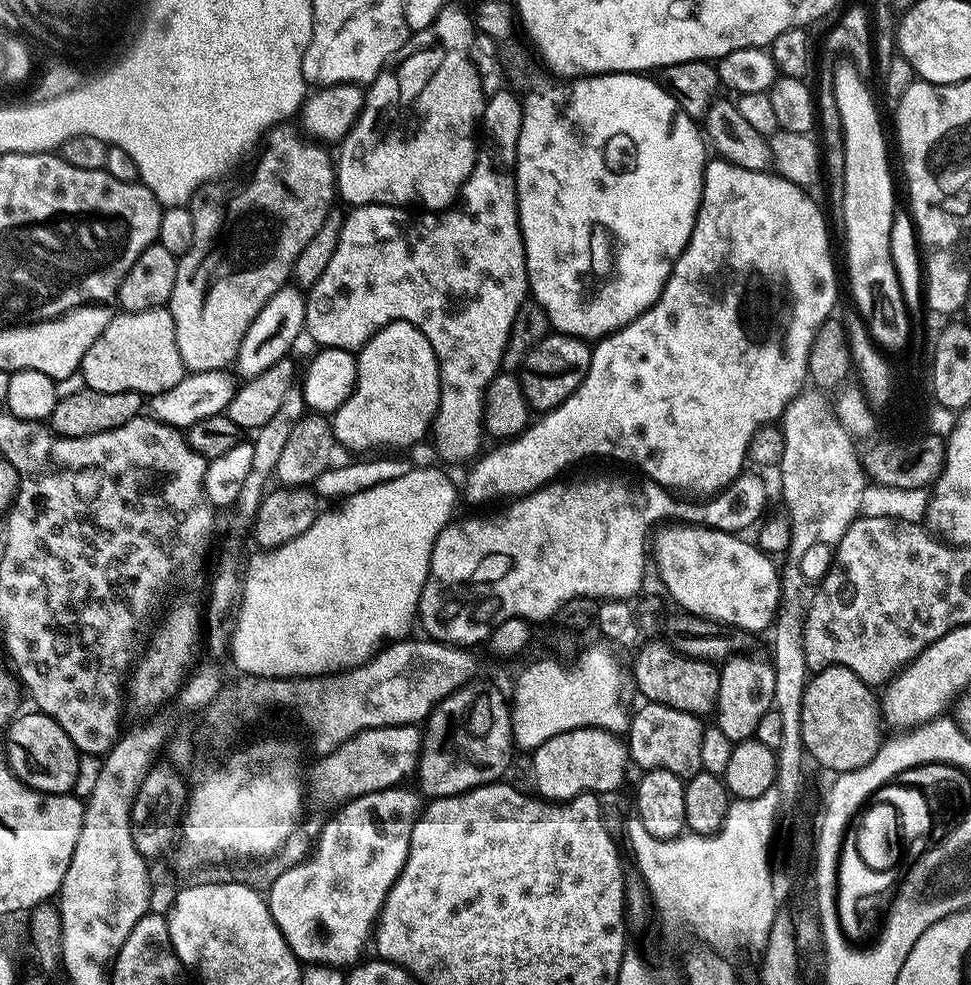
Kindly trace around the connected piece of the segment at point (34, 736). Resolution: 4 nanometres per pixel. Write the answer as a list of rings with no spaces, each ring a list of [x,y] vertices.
[[[39,710],[31,711],[17,715],[6,729],[6,735],[12,739],[12,746],[2,746],[3,755],[8,758],[8,766],[9,768],[15,764],[22,766],[26,758],[26,762],[34,762],[38,766],[38,772],[20,772],[20,768],[12,772],[14,775],[28,776],[30,788],[39,792],[49,792],[55,796],[71,793],[75,789],[72,787],[75,786],[76,779],[80,776],[81,753],[77,752],[74,742],[66,738],[66,730],[62,730],[62,726],[54,722],[54,718]]]

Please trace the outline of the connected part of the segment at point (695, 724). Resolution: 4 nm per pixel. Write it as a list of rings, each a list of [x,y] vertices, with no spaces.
[[[648,702],[643,706],[645,708],[631,713],[626,733],[626,743],[635,767],[637,764],[640,770],[651,770],[663,766],[681,778],[688,778],[700,772],[706,731],[705,725],[700,725],[703,724],[701,717],[691,716],[689,712],[669,711],[664,725],[660,728],[661,705]]]

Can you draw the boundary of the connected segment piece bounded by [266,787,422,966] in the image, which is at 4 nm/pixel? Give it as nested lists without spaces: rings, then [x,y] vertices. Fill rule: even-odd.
[[[399,787],[371,792],[349,800],[332,817],[328,816],[320,836],[308,859],[286,870],[266,891],[268,909],[290,950],[296,959],[307,964],[352,966],[361,959],[360,951],[369,947],[374,925],[380,919],[380,911],[388,891],[404,868],[410,846],[410,834],[416,818],[422,811],[422,803],[412,792],[400,792]]]

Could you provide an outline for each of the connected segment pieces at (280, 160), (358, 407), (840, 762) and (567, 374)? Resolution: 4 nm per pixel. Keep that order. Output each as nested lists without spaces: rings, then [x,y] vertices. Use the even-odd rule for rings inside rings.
[[[288,122],[278,124],[276,127],[271,128],[268,135],[264,137],[262,147],[267,150],[268,156],[260,156],[264,160],[264,164],[256,164],[260,167],[260,172],[253,172],[256,180],[252,180],[252,188],[248,188],[248,192],[244,192],[244,196],[240,196],[240,200],[236,200],[236,204],[232,204],[232,228],[228,228],[228,240],[224,240],[224,248],[220,248],[220,252],[216,252],[216,256],[208,256],[208,264],[204,264],[204,268],[200,268],[200,272],[196,272],[196,280],[192,280],[192,284],[180,284],[180,288],[174,288],[176,300],[170,297],[167,302],[166,307],[171,312],[174,318],[174,326],[176,327],[178,354],[182,358],[185,369],[189,373],[219,372],[227,369],[235,361],[238,350],[242,346],[242,338],[246,334],[250,322],[254,322],[254,318],[258,318],[258,314],[262,310],[264,303],[278,289],[285,287],[293,279],[292,267],[298,262],[298,254],[302,254],[302,250],[310,242],[310,238],[314,238],[314,234],[318,234],[318,230],[322,230],[322,222],[326,222],[328,213],[333,211],[334,204],[332,204],[332,199],[335,201],[338,196],[333,157],[328,157],[323,152],[323,147],[314,143],[311,139],[305,138],[295,128],[296,133],[291,128],[292,126]]]
[[[395,320],[366,341],[356,356],[356,385],[339,410],[331,413],[330,423],[336,436],[336,443],[341,449],[349,448],[360,452],[366,448],[408,448],[429,435],[432,421],[440,405],[440,367],[434,354],[434,346],[410,322]]]
[[[832,665],[808,681],[801,706],[801,734],[805,751],[832,774],[860,769],[877,754],[884,741],[882,704],[873,687],[848,667]]]
[[[550,334],[529,350],[518,372],[518,379],[529,409],[536,414],[546,413],[566,402],[566,398],[570,398],[570,394],[574,394],[576,388],[586,378],[592,361],[592,350],[593,345],[589,341],[563,334]],[[552,387],[557,388],[556,396],[544,396],[540,400],[540,395]]]

